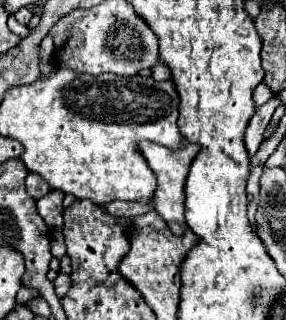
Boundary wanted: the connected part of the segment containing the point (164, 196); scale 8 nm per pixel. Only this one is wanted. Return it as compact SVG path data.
M143 142L143 144L139 144L139 148L141 148L141 154L145 156L147 164L153 168L153 172L157 176L157 190L155 190L155 196L153 196L155 212L167 220L169 228L175 234L185 234L185 230L187 230L187 222L185 222L185 182L187 182L187 176L189 176L189 168L191 168L197 152L199 152L197 144L185 142L183 150L169 150L161 144Z

